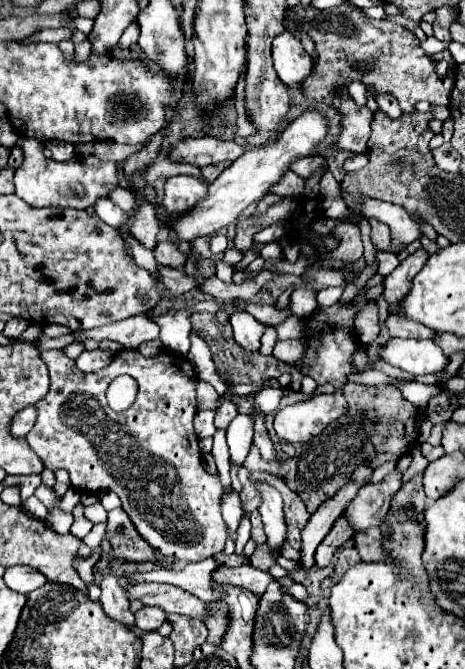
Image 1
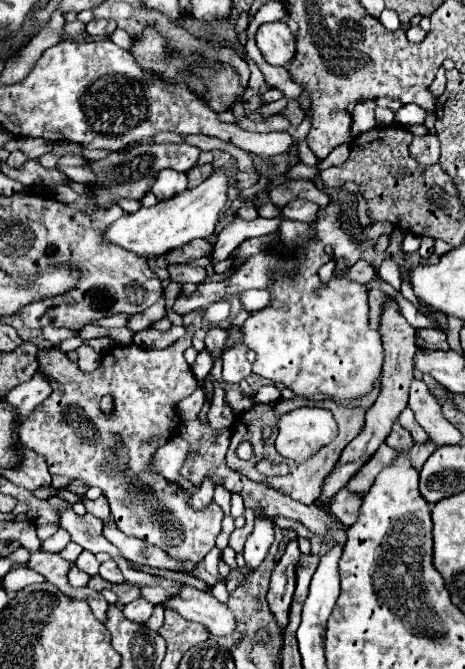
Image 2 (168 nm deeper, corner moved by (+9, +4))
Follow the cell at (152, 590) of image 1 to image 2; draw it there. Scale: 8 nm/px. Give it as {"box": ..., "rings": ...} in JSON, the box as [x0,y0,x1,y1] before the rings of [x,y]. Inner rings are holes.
{"box":[164,586,236,636],"rings":[[[184,586],[180,596],[164,602],[186,620],[200,622],[214,636],[228,636],[236,630],[236,618],[226,604],[220,604],[212,594]]]}

